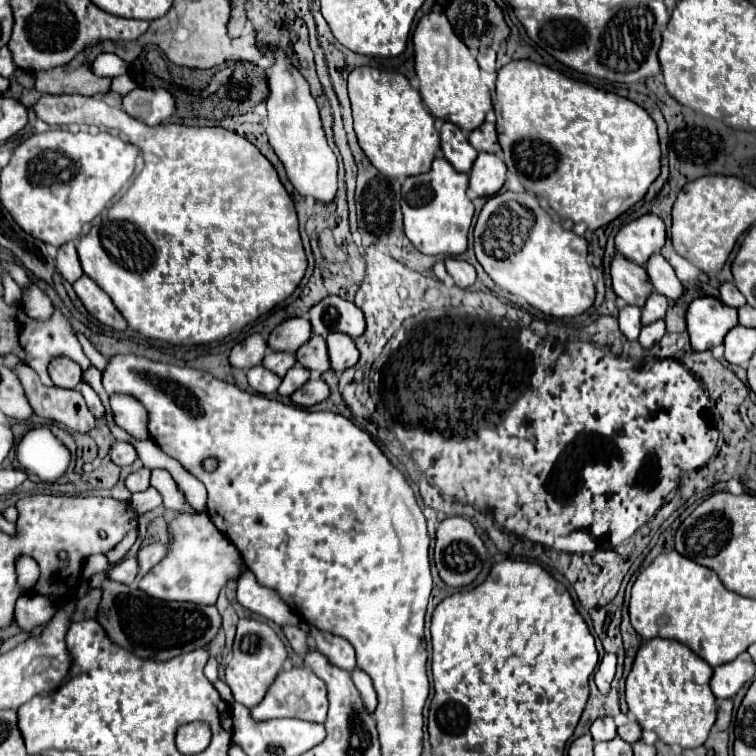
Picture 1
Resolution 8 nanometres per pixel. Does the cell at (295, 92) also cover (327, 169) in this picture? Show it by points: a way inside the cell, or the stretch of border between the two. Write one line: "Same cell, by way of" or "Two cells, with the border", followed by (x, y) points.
Same cell, by way of (312, 129)

